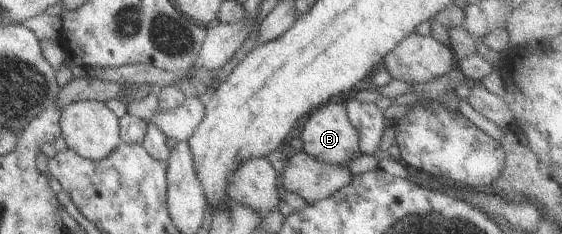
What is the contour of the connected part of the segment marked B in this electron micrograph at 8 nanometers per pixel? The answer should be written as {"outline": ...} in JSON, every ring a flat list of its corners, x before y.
{"outline":[[339,98,329,99,324,102,301,121,299,139,302,141,302,151,308,154,310,158,316,158,316,160,327,164,343,165,360,156,358,134,352,128,348,116,346,116,344,102]]}

